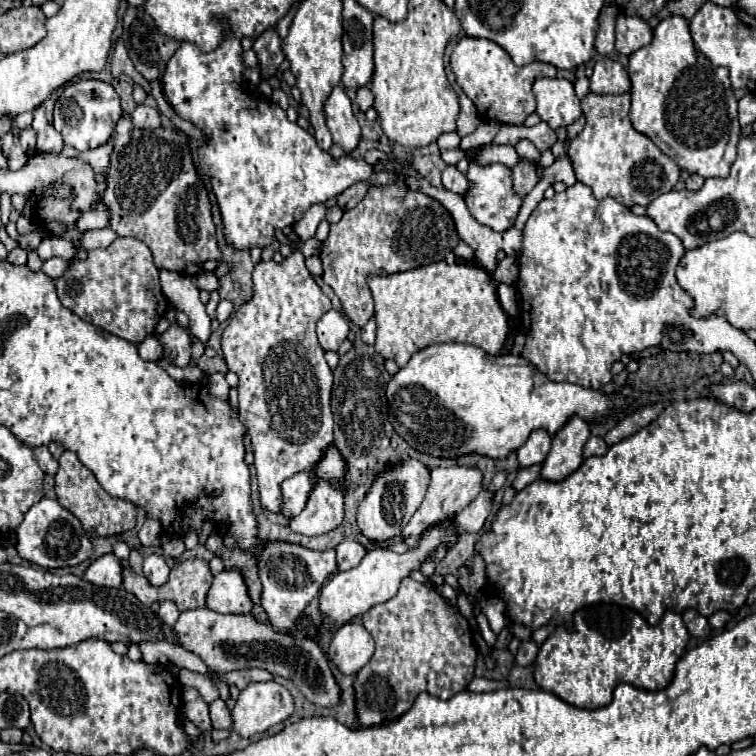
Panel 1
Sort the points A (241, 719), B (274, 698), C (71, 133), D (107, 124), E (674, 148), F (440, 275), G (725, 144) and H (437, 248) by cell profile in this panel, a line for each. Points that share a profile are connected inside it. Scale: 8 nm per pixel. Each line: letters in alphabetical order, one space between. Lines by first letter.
A B
C D
E G
F
H

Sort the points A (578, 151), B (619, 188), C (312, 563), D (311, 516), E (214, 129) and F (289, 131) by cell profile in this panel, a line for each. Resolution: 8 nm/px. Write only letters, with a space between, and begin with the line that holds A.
A B
C
D
E F

